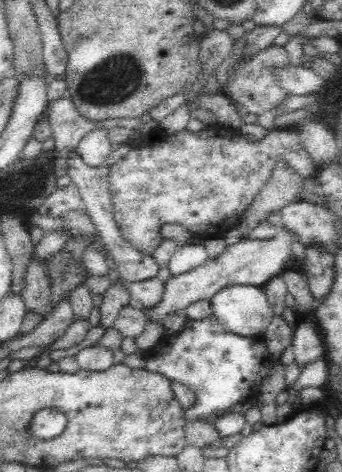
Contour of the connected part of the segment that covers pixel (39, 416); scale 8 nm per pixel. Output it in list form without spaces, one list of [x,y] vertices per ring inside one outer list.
[[[52,407],[38,410],[29,421],[27,434],[37,442],[50,441],[60,437],[67,428],[68,418]]]

